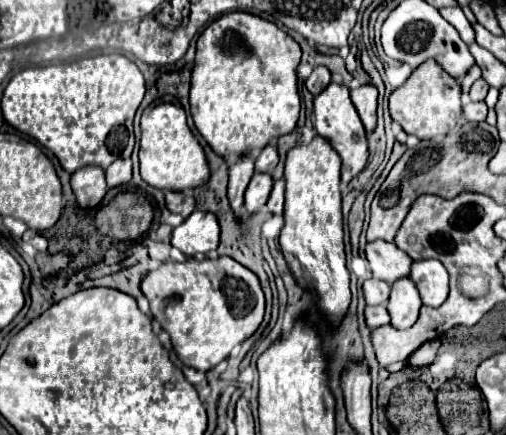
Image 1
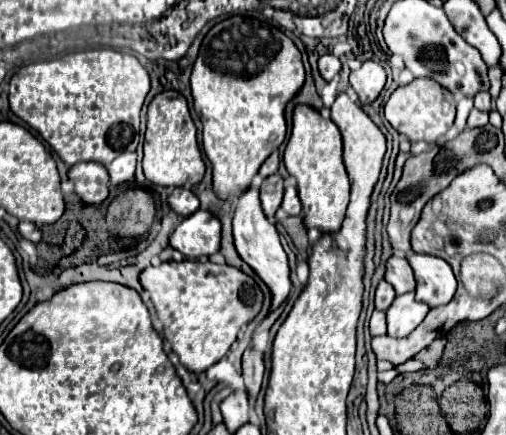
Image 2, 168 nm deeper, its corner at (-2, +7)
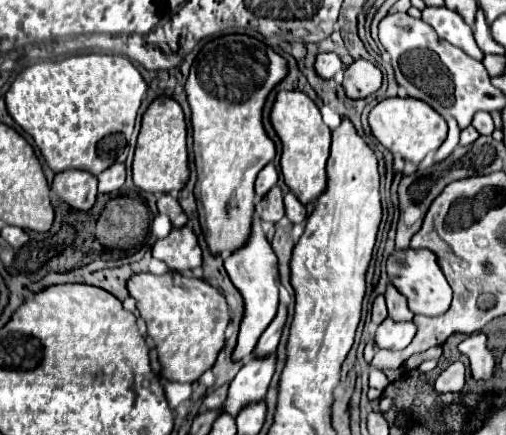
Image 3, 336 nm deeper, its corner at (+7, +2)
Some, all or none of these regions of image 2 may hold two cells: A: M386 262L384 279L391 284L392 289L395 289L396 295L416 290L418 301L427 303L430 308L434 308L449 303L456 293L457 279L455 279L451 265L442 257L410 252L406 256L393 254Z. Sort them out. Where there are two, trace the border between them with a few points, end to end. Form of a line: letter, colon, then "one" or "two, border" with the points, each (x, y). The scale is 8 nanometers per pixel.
A: two, border (406, 255), (413, 271), (416, 289)

